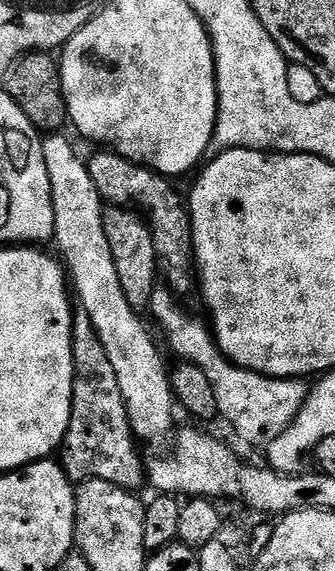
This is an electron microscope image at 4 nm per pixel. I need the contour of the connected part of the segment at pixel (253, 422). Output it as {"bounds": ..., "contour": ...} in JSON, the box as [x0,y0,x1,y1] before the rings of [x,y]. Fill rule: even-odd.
{"bounds":[150,286,310,446],"contour":[[[157,286],[150,305],[150,313],[156,319],[156,324],[170,344],[173,354],[177,356],[175,359],[198,366],[198,370],[206,374],[218,402],[218,413],[236,431],[238,439],[261,446],[274,442],[303,408],[310,391],[309,385],[300,378],[264,376],[249,368],[236,367],[216,345],[215,335],[210,331],[209,325],[191,316],[179,303],[183,304],[171,288]]]}

